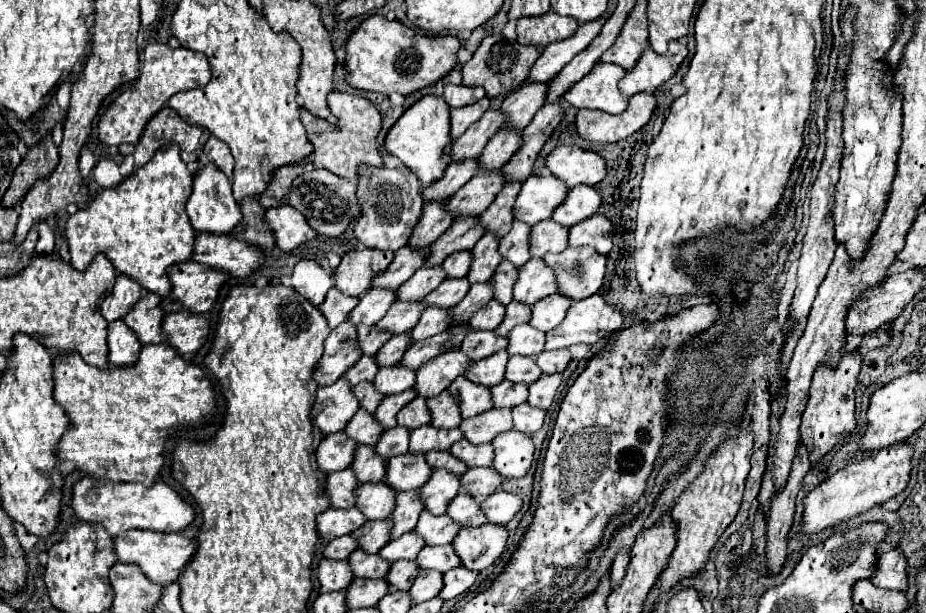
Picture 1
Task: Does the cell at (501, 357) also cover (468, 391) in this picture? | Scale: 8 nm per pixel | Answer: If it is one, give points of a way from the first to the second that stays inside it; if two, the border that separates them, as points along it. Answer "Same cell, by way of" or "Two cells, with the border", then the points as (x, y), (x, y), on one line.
Two cells, with the border (464, 375), (465, 378), (468, 378), (471, 382), (475, 382), (475, 384), (481, 386), (486, 386), (490, 389)

